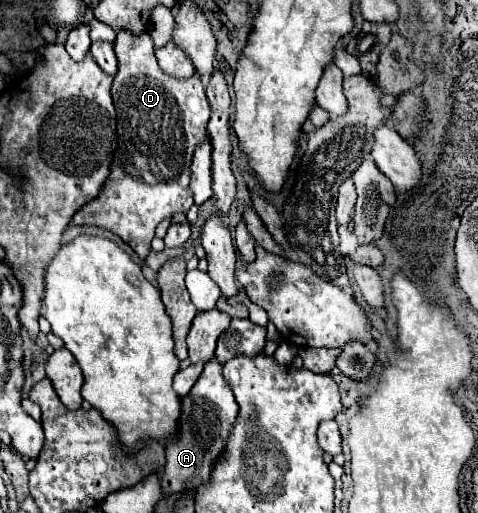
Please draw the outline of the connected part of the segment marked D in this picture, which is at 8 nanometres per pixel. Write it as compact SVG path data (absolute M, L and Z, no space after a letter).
M126 30L118 32L114 50L118 56L118 72L112 84L112 98L118 112L120 144L116 148L112 160L112 172L104 190L100 192L98 198L88 202L74 214L72 224L96 224L106 228L118 234L126 244L130 244L132 250L144 260L150 252L150 242L154 238L156 226L178 212L186 214L194 204L192 192L188 188L190 164L196 146L200 146L208 138L206 126L210 120L210 104L204 92L204 82L200 82L200 78L192 76L188 78L188 82L180 82L178 78L168 78L160 70L154 54L154 44L148 34L142 34L140 38L132 38L132 34L128 34Z

